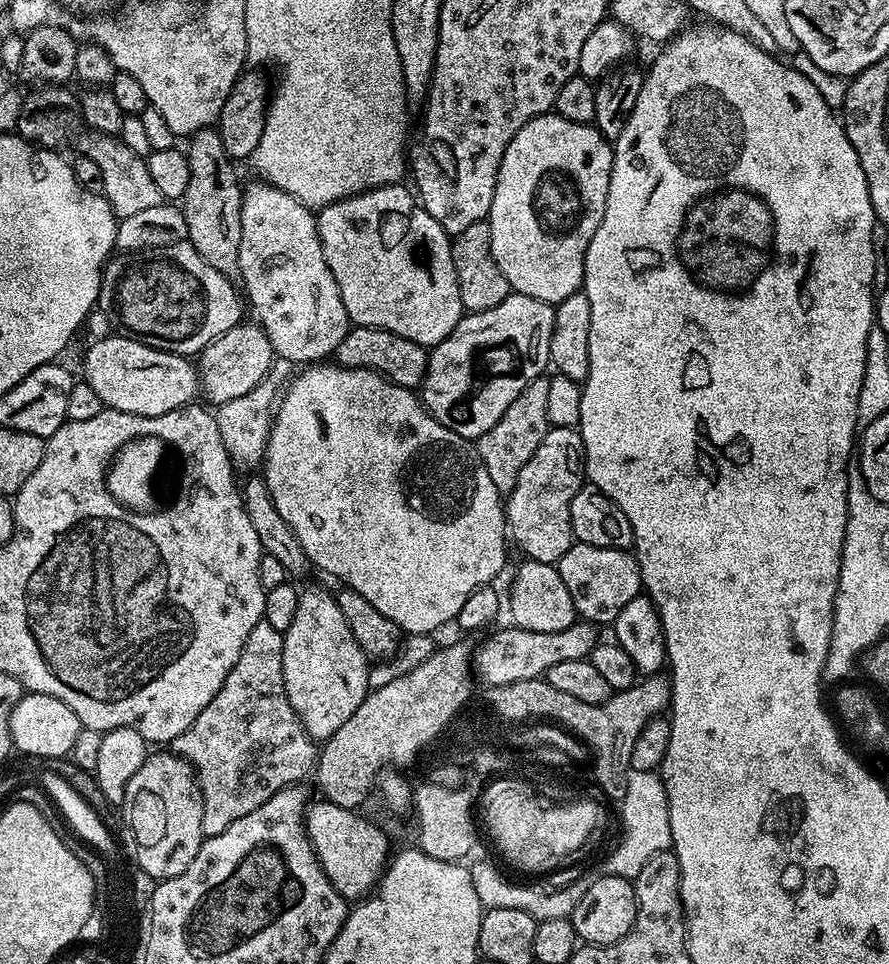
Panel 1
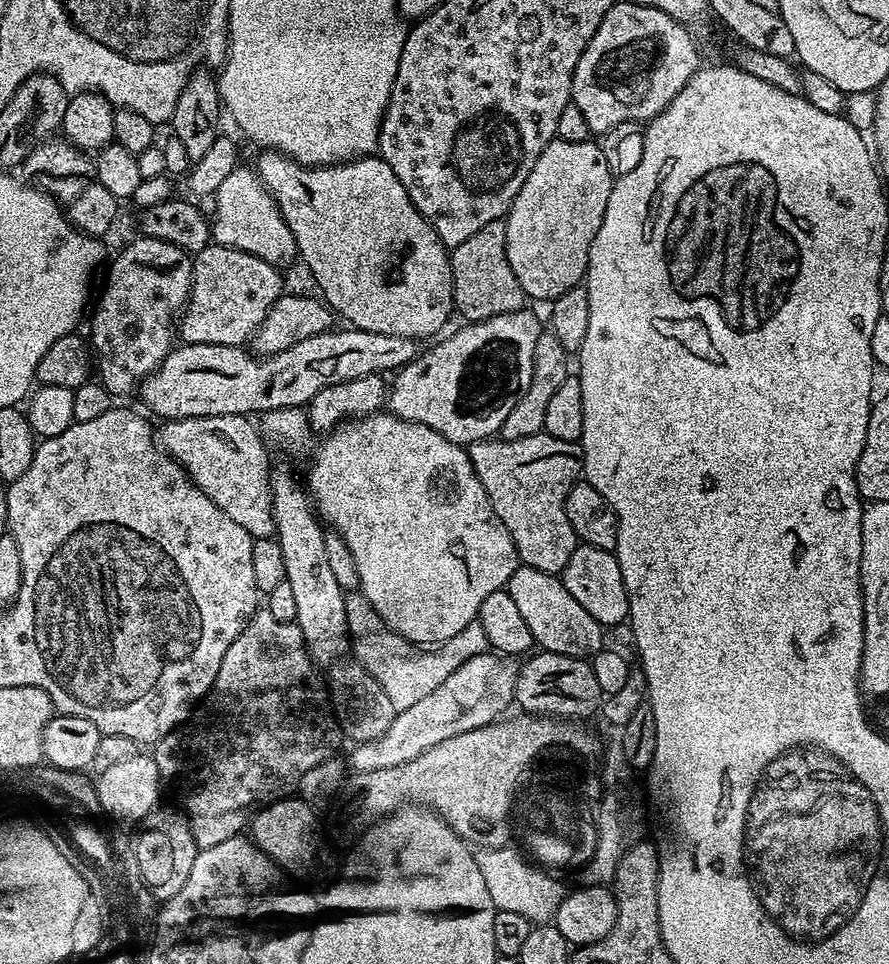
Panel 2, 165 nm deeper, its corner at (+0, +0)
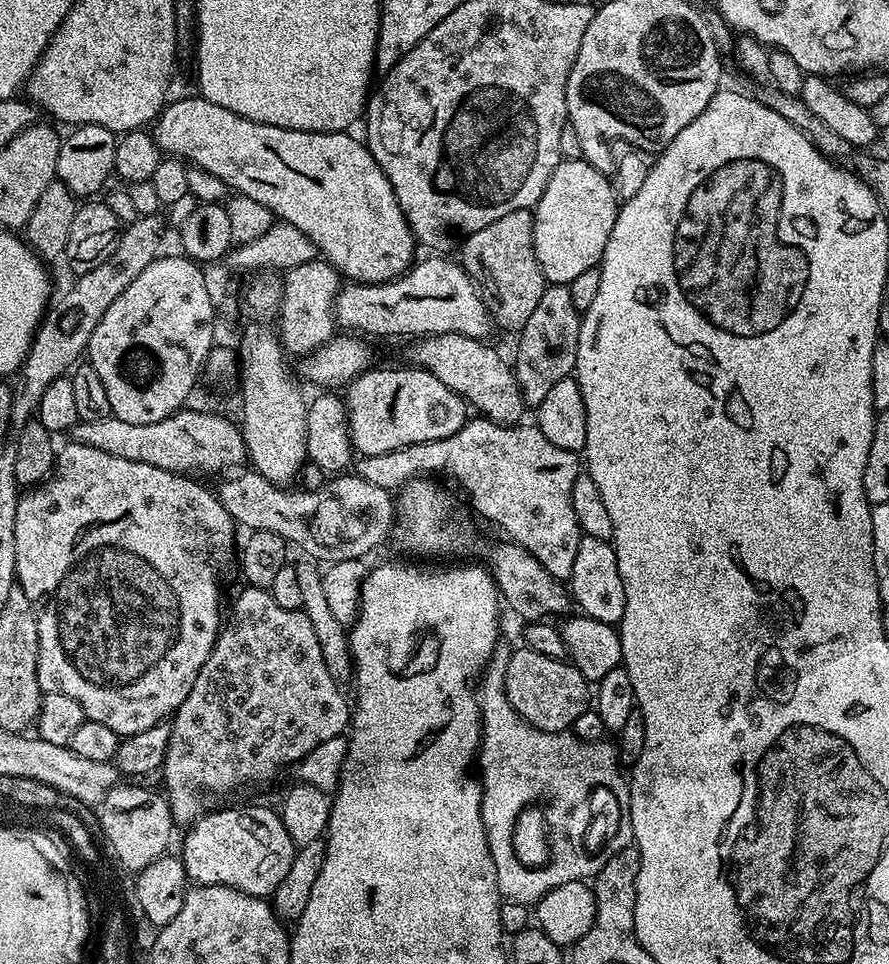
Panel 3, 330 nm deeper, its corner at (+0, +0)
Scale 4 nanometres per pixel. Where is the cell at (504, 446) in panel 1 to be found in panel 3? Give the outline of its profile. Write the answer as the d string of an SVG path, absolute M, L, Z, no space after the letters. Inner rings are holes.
M553 284L545 287L538 307L531 312L526 326L519 329L520 345L516 348L514 371L522 398L529 409L537 408L557 382L567 380L575 373L581 319L582 314L574 306L568 287Z

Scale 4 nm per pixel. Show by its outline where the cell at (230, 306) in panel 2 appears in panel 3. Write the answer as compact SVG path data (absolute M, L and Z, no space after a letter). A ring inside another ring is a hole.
M317 258L306 262L306 266L294 266L283 273L284 293L280 299L278 313L278 335L285 353L303 358L309 352L323 346L332 339L338 325L334 315L336 295L342 287L342 277L327 260Z

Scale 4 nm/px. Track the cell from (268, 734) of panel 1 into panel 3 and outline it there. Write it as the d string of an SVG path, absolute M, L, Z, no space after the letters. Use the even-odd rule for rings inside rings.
M251 586L241 587L241 592L237 594L236 601L232 604L232 613L227 613L223 621L220 634L216 638L216 644L212 647L210 658L206 658L206 666L194 678L194 686L190 686L190 694L186 694L186 702L176 709L170 720L170 742L166 746L166 758L162 769L164 776L164 788L166 799L172 811L173 821L177 825L191 826L209 811L217 803L219 796L228 796L231 792L236 792L239 788L248 788L251 784L268 784L283 768L291 769L299 764L301 758L310 754L314 746L322 746L322 742L328 741L335 736L344 736L350 724L350 700L340 693L341 685L331 676L326 668L326 661L322 656L322 646L314 634L314 626L311 625L310 618L301 609L286 610L286 606L278 606L274 602L271 591L267 588L253 588Z

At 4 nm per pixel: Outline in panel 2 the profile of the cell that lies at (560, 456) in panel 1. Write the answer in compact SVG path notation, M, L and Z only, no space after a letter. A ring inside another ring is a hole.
M535 432L530 438L501 440L489 438L467 445L468 457L494 506L502 526L514 538L520 564L534 570L563 573L570 554L578 543L574 526L566 518L566 494L581 479L582 449L547 432Z

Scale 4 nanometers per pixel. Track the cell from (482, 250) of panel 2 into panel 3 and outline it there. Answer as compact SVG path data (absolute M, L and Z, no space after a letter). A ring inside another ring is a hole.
M530 208L502 214L502 218L490 222L490 226L482 226L482 230L464 237L458 248L459 263L463 264L468 277L480 289L480 297L497 329L524 328L546 287L538 258L534 258L532 214L533 209Z

